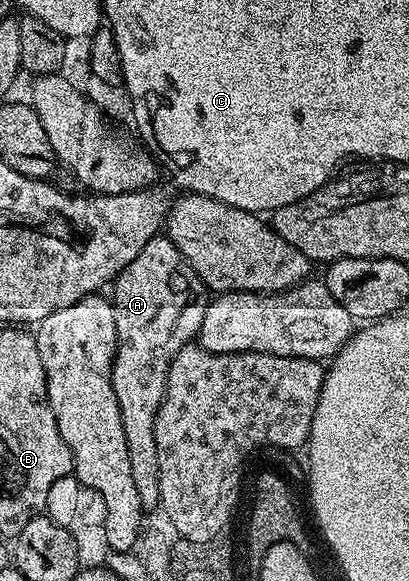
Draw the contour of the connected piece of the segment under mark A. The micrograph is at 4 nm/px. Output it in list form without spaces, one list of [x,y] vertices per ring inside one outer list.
[[[167,236],[151,238],[126,264],[126,268],[111,283],[110,301],[114,308],[116,325],[116,355],[112,361],[112,383],[122,412],[122,429],[126,432],[126,452],[130,452],[130,473],[145,511],[152,512],[160,506],[160,473],[158,472],[158,443],[154,441],[154,420],[168,386],[168,369],[180,349],[189,345],[199,335],[202,316],[206,316],[210,298],[202,279],[193,272],[190,264],[174,248]]]

